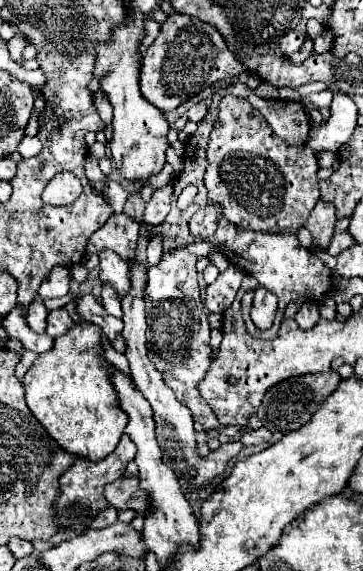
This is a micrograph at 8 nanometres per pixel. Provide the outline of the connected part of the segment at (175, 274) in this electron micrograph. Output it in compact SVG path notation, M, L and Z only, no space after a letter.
M199 241L186 246L186 249L176 249L168 255L162 255L160 265L148 269L148 287L144 297L148 317L148 359L162 373L166 385L174 391L176 399L192 411L194 421L200 423L208 433L214 433L220 427L220 423L196 389L200 377L206 375L212 363L212 349L208 345L210 337L196 337L196 317L208 317L202 301L198 301L200 289L196 263L199 258L208 258L212 250L218 248L205 241Z

